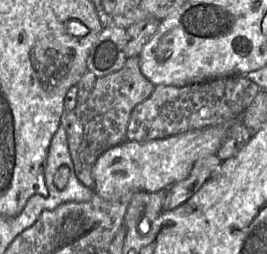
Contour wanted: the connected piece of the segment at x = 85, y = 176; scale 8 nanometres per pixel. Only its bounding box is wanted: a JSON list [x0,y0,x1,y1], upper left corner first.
[61,56,155,190]

